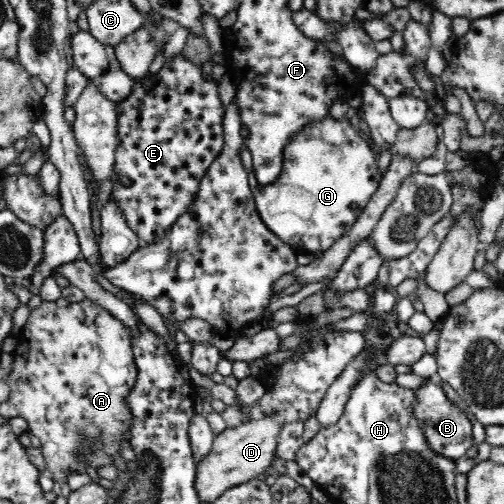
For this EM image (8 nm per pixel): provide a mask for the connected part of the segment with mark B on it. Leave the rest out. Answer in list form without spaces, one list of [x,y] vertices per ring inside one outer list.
[[[429,378],[428,383],[416,389],[416,404],[414,404],[414,414],[416,419],[422,422],[422,433],[426,437],[426,443],[436,453],[450,460],[462,458],[474,445],[472,424],[464,410],[457,406],[452,400],[445,396],[445,392],[440,385],[440,379]]]

